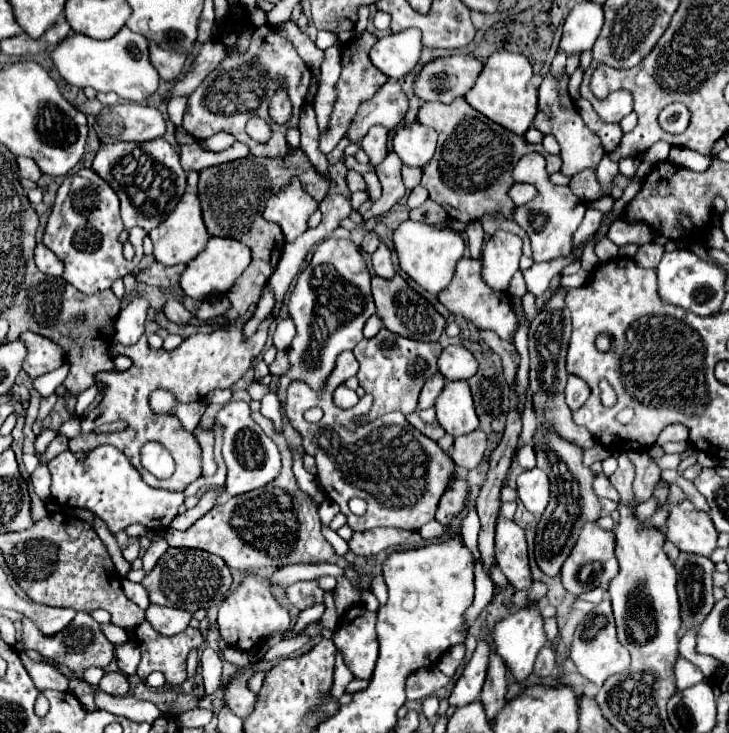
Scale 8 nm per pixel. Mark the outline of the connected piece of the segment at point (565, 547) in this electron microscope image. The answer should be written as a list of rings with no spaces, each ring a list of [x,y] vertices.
[[[540,426],[534,438],[536,438],[534,450],[538,458],[538,468],[548,472],[550,478],[550,504],[536,526],[534,556],[544,574],[558,576],[560,566],[564,564],[566,556],[576,544],[576,538],[584,522],[596,522],[602,516],[602,508],[596,494],[592,492],[592,470],[582,466],[582,450],[572,442],[560,438],[556,432],[544,430]]]

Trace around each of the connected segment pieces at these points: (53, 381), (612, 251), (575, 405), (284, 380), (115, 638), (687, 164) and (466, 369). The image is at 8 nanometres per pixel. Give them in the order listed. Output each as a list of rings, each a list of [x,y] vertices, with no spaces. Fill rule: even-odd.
[[[65,362],[58,370],[54,370],[54,372],[48,372],[48,374],[44,374],[44,376],[32,378],[32,386],[36,388],[36,392],[38,392],[42,398],[46,398],[46,396],[54,394],[54,390],[64,382],[66,372],[68,371],[69,364]]]
[[[602,238],[596,244],[596,256],[600,258],[600,262],[610,262],[610,260],[618,258],[618,246],[612,244],[608,238]]]
[[[570,376],[568,378],[568,386],[566,386],[566,404],[572,408],[572,410],[578,410],[590,396],[590,388],[588,384],[578,378],[578,376]]]
[[[328,238],[318,244],[310,264],[296,280],[288,302],[288,312],[298,328],[288,350],[290,368],[278,378],[274,390],[282,410],[286,388],[294,380],[306,382],[316,392],[324,390],[326,380],[336,368],[338,354],[344,350],[352,350],[364,338],[362,328],[366,320],[374,314],[374,300],[370,294],[370,274],[360,254],[360,248],[354,246],[350,240],[336,238]]]
[[[100,624],[100,628],[104,630],[106,638],[108,638],[112,644],[120,644],[120,642],[126,642],[126,640],[128,640],[126,630],[120,630],[120,628],[114,626],[114,624]]]
[[[673,146],[668,161],[678,167],[687,168],[696,172],[703,172],[711,165],[711,158],[688,148]]]
[[[448,346],[438,358],[438,370],[446,380],[468,380],[476,368],[476,358],[464,346]]]

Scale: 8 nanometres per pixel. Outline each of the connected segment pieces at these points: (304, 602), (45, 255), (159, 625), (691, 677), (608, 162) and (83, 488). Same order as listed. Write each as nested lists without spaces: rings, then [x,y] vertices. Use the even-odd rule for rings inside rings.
[[[316,580],[296,582],[296,584],[288,586],[286,596],[299,610],[316,606],[316,604],[324,604],[324,590],[318,586]]]
[[[42,242],[36,244],[34,260],[36,260],[38,270],[44,272],[44,274],[50,274],[50,276],[60,278],[62,272],[64,272],[64,264],[60,262],[60,258],[56,258],[56,254],[52,254],[52,250],[48,250]]]
[[[150,604],[146,610],[146,620],[150,622],[150,626],[164,636],[182,632],[188,626],[190,618],[192,616],[186,610],[164,608],[164,606],[156,606],[156,604]]]
[[[682,656],[676,660],[674,674],[676,674],[676,686],[678,686],[678,690],[684,690],[684,688],[694,686],[694,684],[698,684],[700,680],[704,680],[700,668],[694,666],[694,664],[690,664],[690,662],[688,662],[686,658],[682,658]]]
[[[604,152],[604,158],[600,160],[596,174],[598,174],[598,182],[600,182],[602,190],[608,194],[610,186],[612,186],[612,178],[618,174],[618,164],[610,158],[610,152]]]
[[[98,446],[84,462],[76,462],[74,454],[66,450],[48,464],[48,470],[52,474],[52,498],[58,504],[92,510],[108,524],[112,534],[130,524],[144,524],[150,530],[168,528],[178,514],[178,506],[184,502],[182,492],[148,486],[116,446]]]

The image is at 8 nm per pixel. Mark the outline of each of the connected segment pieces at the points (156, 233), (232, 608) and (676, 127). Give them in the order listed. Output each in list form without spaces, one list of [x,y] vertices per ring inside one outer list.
[[[184,192],[184,198],[180,198],[176,210],[160,226],[150,230],[150,238],[154,244],[154,258],[156,258],[156,262],[160,262],[164,266],[186,264],[192,258],[196,258],[196,254],[204,248],[204,244],[210,238],[210,234],[204,226],[204,220],[202,220],[202,208],[200,208],[198,194],[196,192]]]
[[[260,574],[244,576],[240,586],[228,592],[228,596],[224,598],[218,610],[218,628],[222,642],[244,652],[256,650],[256,646],[262,644],[262,640],[268,638],[270,634],[290,630],[290,622],[292,618],[288,608],[284,608],[274,596],[274,584],[270,582],[268,576],[260,576]]]
[[[670,104],[660,112],[658,122],[660,122],[662,130],[666,130],[670,134],[682,134],[688,128],[690,112],[684,104]]]

